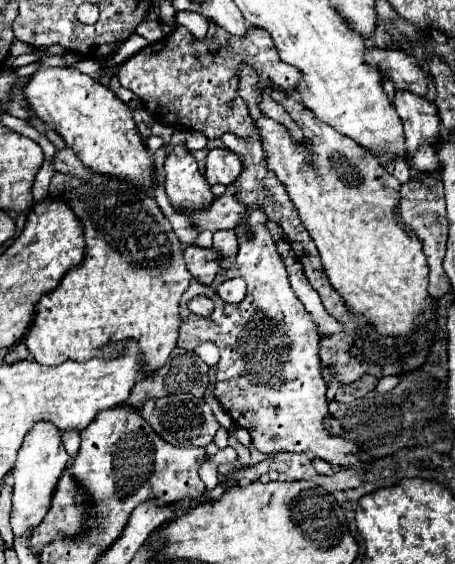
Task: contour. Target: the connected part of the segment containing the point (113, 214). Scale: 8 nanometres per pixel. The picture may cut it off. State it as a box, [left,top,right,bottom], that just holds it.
[24,172,192,378]

